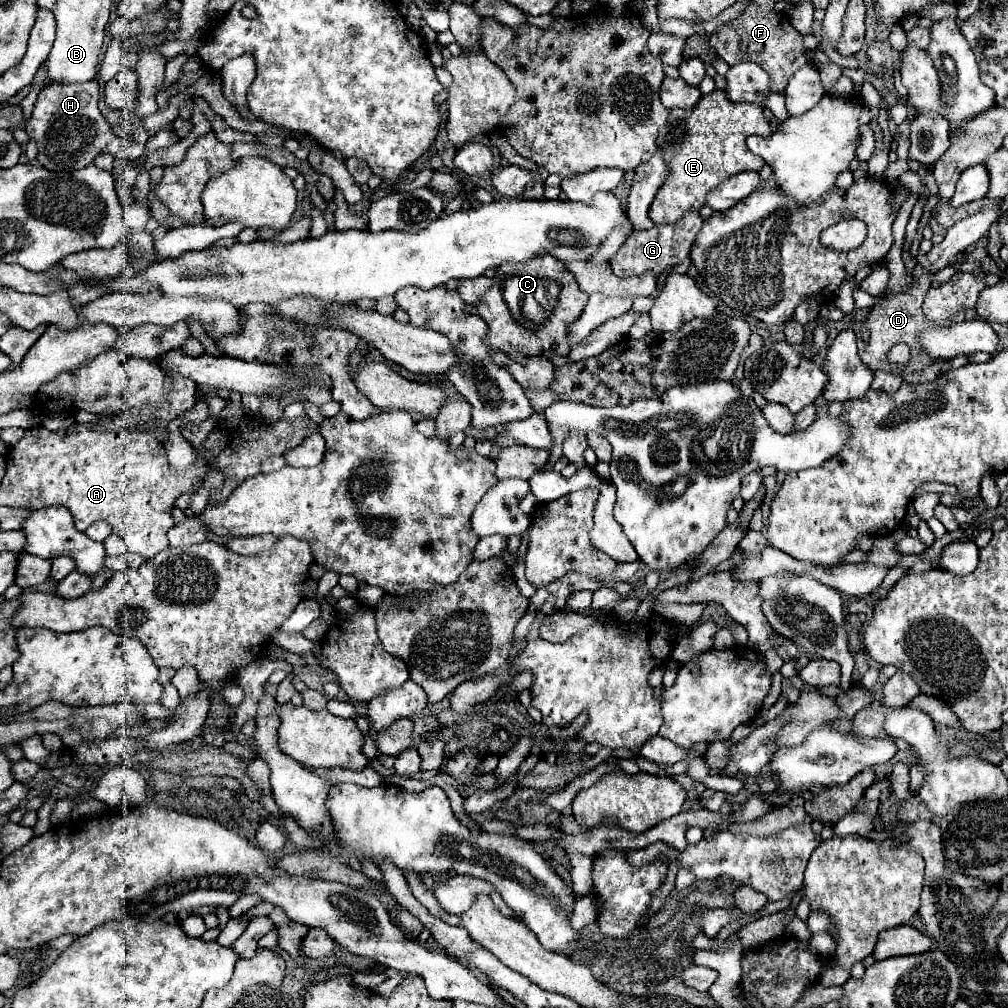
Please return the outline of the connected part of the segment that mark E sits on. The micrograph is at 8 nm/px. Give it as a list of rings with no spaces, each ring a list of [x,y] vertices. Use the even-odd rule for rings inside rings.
[[[715,90],[703,96],[691,112],[677,108],[671,110],[671,118],[659,130],[657,138],[657,146],[663,150],[669,166],[669,176],[649,208],[649,218],[655,224],[673,224],[689,210],[699,212],[705,204],[707,192],[717,188],[729,176],[745,170],[759,172],[765,162],[759,156],[753,156],[745,144],[745,138],[751,134],[771,134],[763,108],[757,104],[733,104],[725,90]]]

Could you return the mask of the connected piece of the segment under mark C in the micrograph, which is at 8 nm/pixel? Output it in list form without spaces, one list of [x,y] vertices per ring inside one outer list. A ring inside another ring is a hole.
[[[545,254],[523,264],[499,266],[493,286],[475,306],[475,314],[479,314],[489,326],[487,344],[509,358],[553,358],[569,354],[567,326],[577,320],[585,302],[587,294],[577,286],[573,272],[557,258]]]

